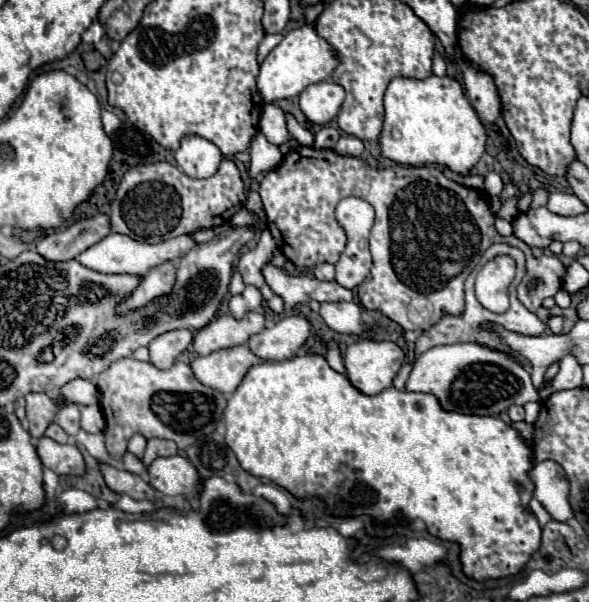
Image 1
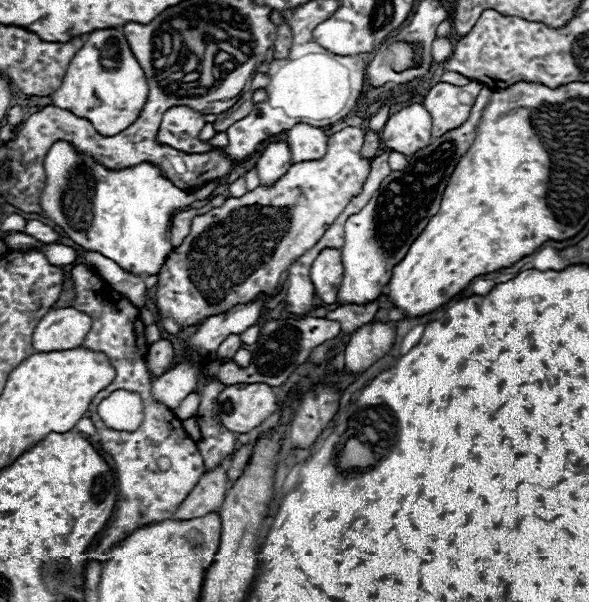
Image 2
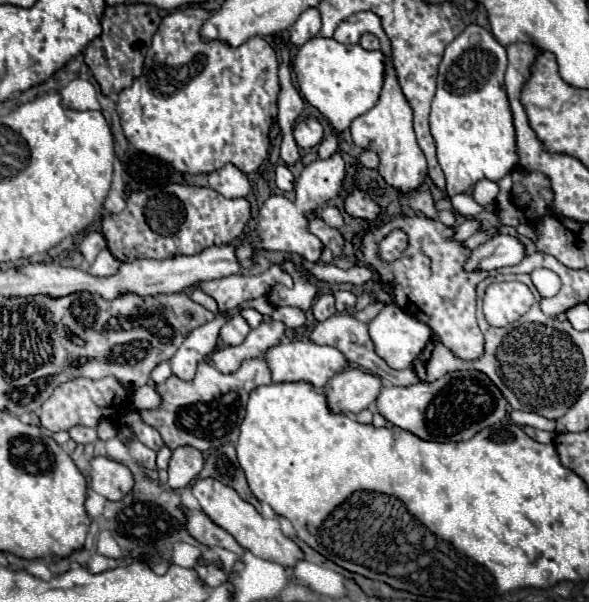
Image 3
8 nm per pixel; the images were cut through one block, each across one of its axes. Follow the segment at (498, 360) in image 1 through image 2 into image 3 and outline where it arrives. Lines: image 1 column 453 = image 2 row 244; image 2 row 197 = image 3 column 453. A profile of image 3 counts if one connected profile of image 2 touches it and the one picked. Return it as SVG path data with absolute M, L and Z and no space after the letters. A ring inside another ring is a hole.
M458 370L442 376L434 384L420 382L414 386L384 386L376 400L376 412L390 424L430 442L470 440L480 430L500 422L508 412L508 402L492 380L478 370ZM422 408L422 412L420 412ZM428 408L428 426L426 426Z

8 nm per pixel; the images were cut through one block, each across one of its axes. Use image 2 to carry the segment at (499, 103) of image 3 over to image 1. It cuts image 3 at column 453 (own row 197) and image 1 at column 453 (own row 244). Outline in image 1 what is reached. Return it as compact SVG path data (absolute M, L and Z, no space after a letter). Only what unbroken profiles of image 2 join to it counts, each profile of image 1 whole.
M400 76L388 84L384 126L378 140L378 150L384 158L404 166L442 164L460 176L468 176L468 170L484 154L484 144L486 128L454 78L428 76L426 80L416 80Z

